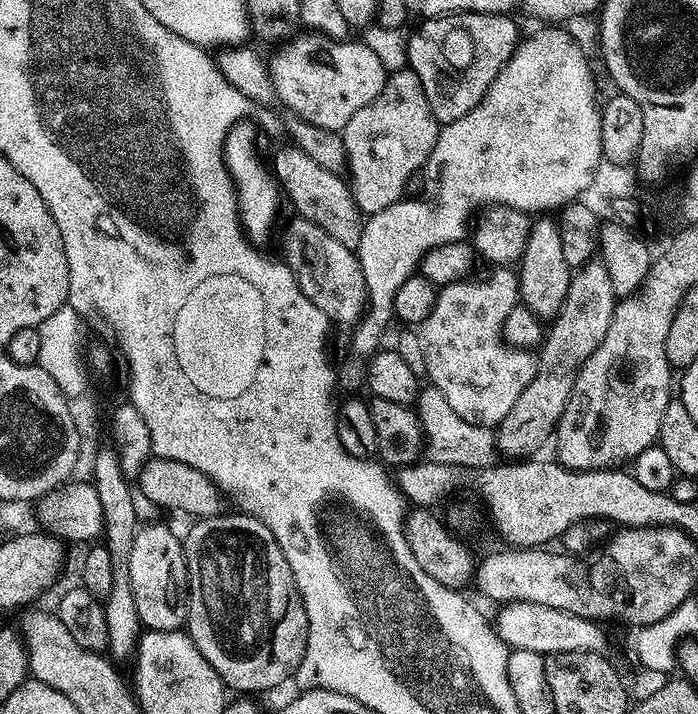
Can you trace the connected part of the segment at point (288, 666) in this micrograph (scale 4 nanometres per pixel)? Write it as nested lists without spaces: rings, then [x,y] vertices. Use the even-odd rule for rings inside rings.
[[[221,514],[219,516],[206,516],[195,521],[196,524],[188,532],[188,537],[185,535],[183,537],[182,543],[184,546],[184,561],[186,562],[186,570],[188,571],[188,619],[186,621],[186,631],[189,636],[191,636],[194,646],[198,646],[198,650],[202,650],[202,658],[206,658],[206,662],[210,662],[210,666],[214,666],[214,670],[218,673],[221,678],[223,678],[225,685],[229,689],[232,688],[236,691],[236,694],[256,694],[252,692],[268,692],[271,688],[276,688],[284,679],[291,677],[296,671],[296,667],[302,662],[302,658],[306,654],[306,642],[308,641],[308,619],[306,618],[306,606],[302,602],[300,597],[300,591],[298,586],[294,582],[294,574],[290,570],[290,562],[286,562],[286,554],[282,554],[282,550],[278,546],[278,542],[274,538],[274,534],[270,534],[270,530],[266,525],[257,520],[255,515],[244,514],[248,516],[228,516],[229,514]]]

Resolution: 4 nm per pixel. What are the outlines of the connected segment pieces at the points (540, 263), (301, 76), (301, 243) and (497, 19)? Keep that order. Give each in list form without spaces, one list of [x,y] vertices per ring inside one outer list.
[[[544,214],[531,221],[526,250],[518,261],[520,300],[541,318],[554,318],[559,314],[562,302],[566,298],[566,290],[570,290],[570,282],[574,275],[574,270],[566,262],[562,251],[560,225],[550,217],[551,215]]]
[[[318,34],[304,35],[308,36],[297,35],[296,42],[285,45],[286,48],[280,56],[270,62],[275,95],[288,106],[287,111],[291,115],[300,116],[314,126],[340,132],[346,126],[346,122],[350,122],[350,118],[354,118],[354,114],[362,110],[362,106],[378,98],[384,89],[384,83],[388,81],[389,73],[378,60],[378,55],[374,54],[363,42],[357,42],[352,38],[335,42]]]
[[[303,218],[295,219],[284,228],[283,263],[295,274],[302,294],[306,294],[306,298],[326,314],[329,322],[355,325],[366,307],[360,257],[353,249],[342,246],[342,242],[334,242],[322,226]]]
[[[454,12],[446,16],[434,16],[423,21],[424,24],[416,33],[409,35],[408,39],[408,60],[407,67],[412,69],[414,74],[418,74],[418,82],[422,82],[422,90],[426,90],[426,98],[430,102],[430,110],[440,108],[440,112],[464,112],[464,108],[470,111],[479,107],[485,95],[490,90],[492,83],[498,78],[501,71],[503,71],[507,62],[516,53],[516,46],[521,39],[522,33],[516,29],[516,24],[512,21],[513,17],[508,14],[501,14],[498,12]]]

